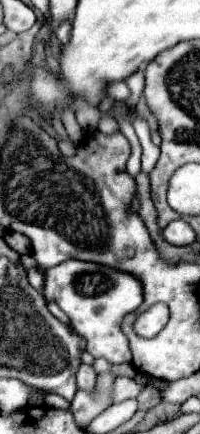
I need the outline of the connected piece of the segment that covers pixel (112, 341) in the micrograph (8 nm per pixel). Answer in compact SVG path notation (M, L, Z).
M65 261L45 271L43 283L45 301L57 303L73 321L73 329L87 341L87 351L93 357L105 357L109 363L129 363L129 341L119 329L121 319L141 305L143 291L131 275L101 267L89 261Z

